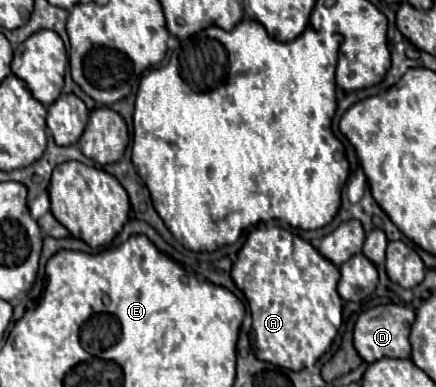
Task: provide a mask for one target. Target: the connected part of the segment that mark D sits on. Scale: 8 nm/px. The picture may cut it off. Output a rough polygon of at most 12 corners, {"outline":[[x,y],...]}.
{"outline":[[383,304],[361,312],[359,356],[411,358],[415,310]]}

